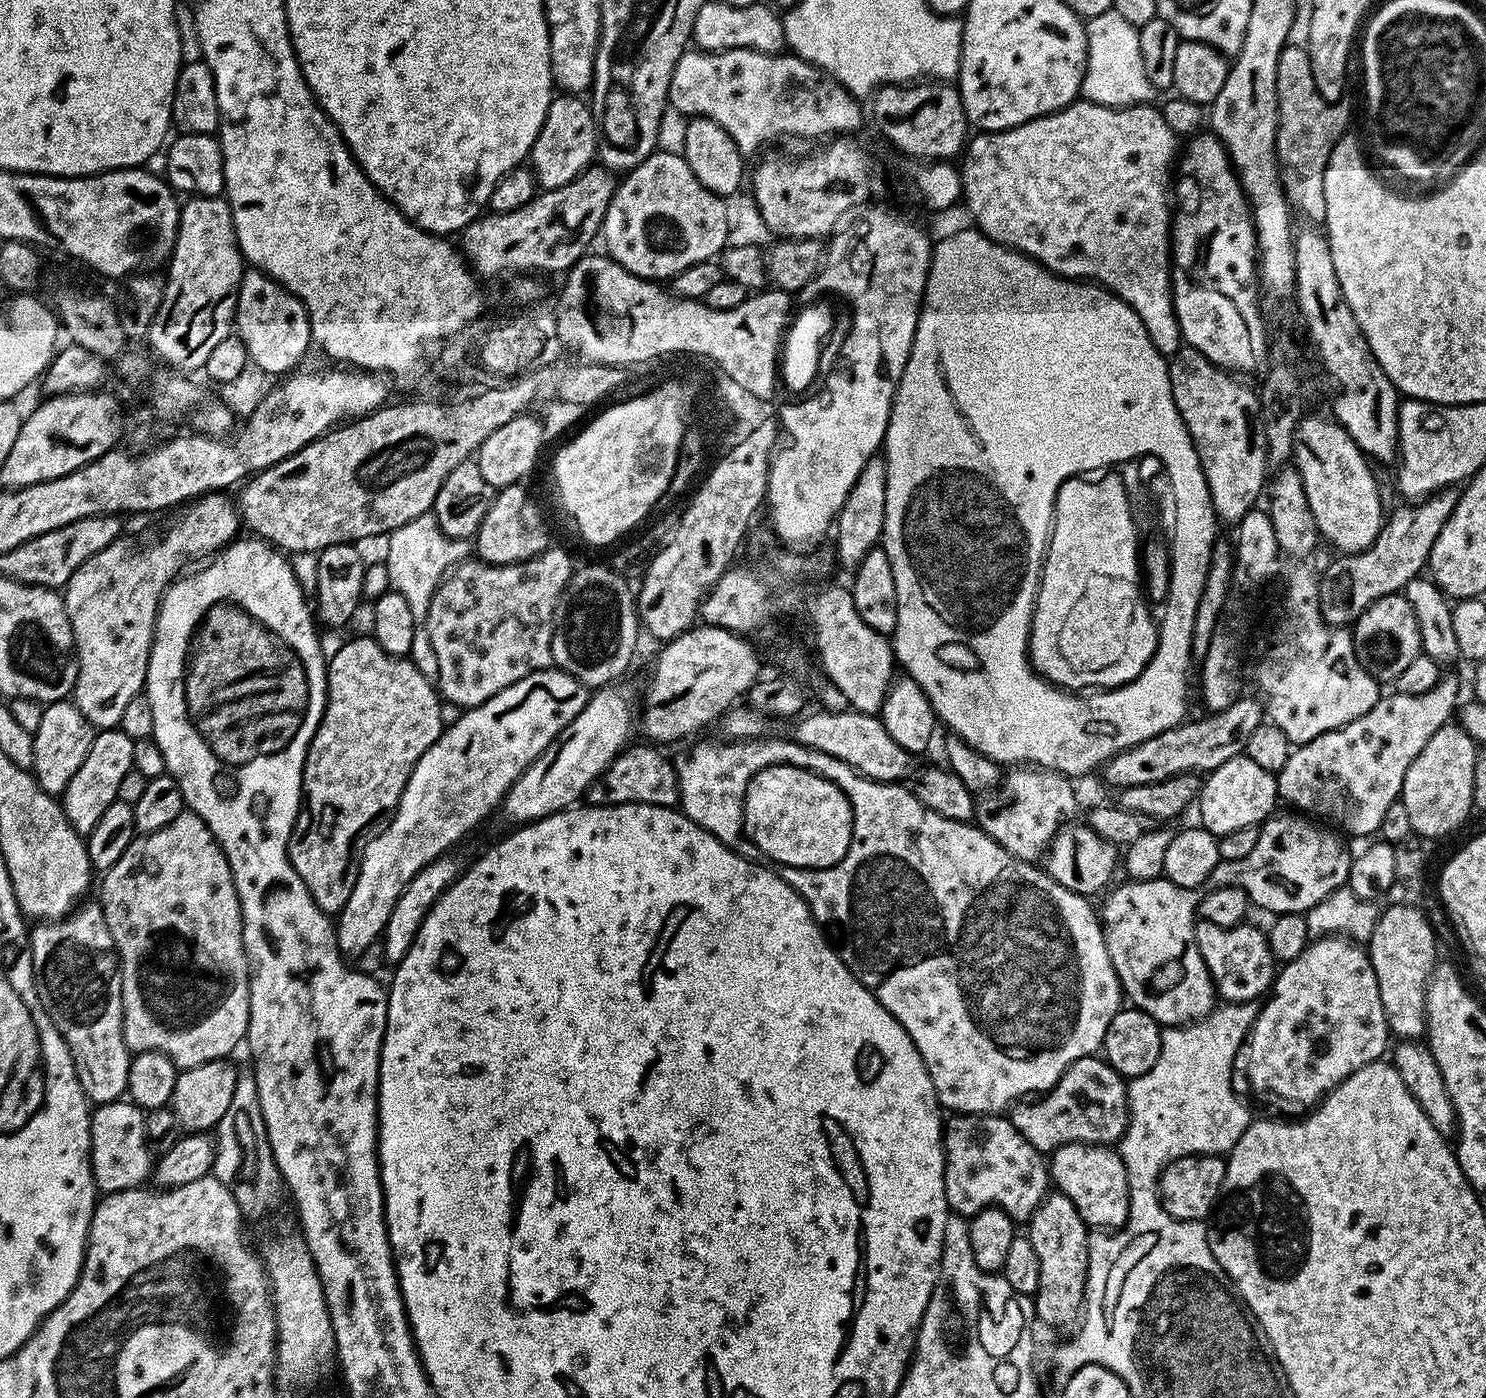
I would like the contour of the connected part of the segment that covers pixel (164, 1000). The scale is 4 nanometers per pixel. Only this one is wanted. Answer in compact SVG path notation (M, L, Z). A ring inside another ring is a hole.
M191 810L185 812L170 826L162 826L162 830L154 830L154 834L137 835L136 839L126 846L126 854L114 862L111 870L103 873L100 884L98 903L104 911L106 926L116 943L116 951L120 958L120 989L122 990L122 1014L124 1015L124 1041L129 1053L161 1052L176 1063L177 1069L202 1066L211 1060L223 1060L231 1057L236 1047L248 1035L248 1019L250 1018L250 990L248 989L248 959L244 953L244 923L238 890L234 886L232 871L227 867L226 854L220 849L220 843L214 834Z

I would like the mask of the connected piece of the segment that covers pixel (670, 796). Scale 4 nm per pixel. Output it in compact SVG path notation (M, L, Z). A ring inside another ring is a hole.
M629 743L628 747L610 762L610 766L602 770L602 774L594 778L586 793L589 805L597 808L623 804L649 804L663 808L676 808L679 805L680 787L673 757L668 757L664 753L667 751L661 750L655 743L643 743Z

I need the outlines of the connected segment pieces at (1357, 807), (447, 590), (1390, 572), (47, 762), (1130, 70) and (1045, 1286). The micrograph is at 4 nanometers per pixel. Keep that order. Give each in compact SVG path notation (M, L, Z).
M1445 675L1426 694L1411 696L1393 691L1391 695L1381 695L1369 712L1346 727L1293 747L1286 766L1276 776L1279 799L1293 804L1291 807L1297 813L1327 822L1341 833L1349 832L1352 836L1379 833L1390 802L1400 799L1410 762L1418 758L1418 750L1430 742L1433 734L1453 719L1460 684Z
M556 546L521 564L488 564L479 558L456 564L437 586L425 618L438 658L434 684L439 695L461 710L476 708L506 686L553 667L552 619L573 571L571 554Z
M1450 487L1419 502L1405 503L1405 508L1396 508L1393 512L1391 509L1371 546L1361 552L1337 555L1337 560L1330 561L1318 576L1318 602L1324 621L1351 626L1378 598L1403 593L1404 587L1427 569L1430 550L1458 501L1460 492Z
M53 700L42 714L42 723L34 733L34 762L31 771L36 781L50 795L59 797L66 790L70 778L78 774L78 766L86 762L86 754L92 745L94 729L92 723L68 700Z
M1109 10L1087 21L1088 65L1084 75L1083 99L1094 104L1106 104L1110 108L1127 108L1133 104L1149 103L1154 96L1150 78L1146 78L1146 66L1142 66L1142 50L1138 46L1140 33L1126 22L1122 14Z
M1056 1190L1044 1197L1031 1220L1027 1221L1026 1235L1030 1242L1034 1242L1038 1262L1042 1262L1038 1290L1034 1297L1036 1319L1043 1327L1045 1324L1048 1328L1071 1329L1081 1319L1084 1306L1084 1291L1088 1281L1090 1229L1078 1214L1074 1202L1070 1202L1070 1198Z

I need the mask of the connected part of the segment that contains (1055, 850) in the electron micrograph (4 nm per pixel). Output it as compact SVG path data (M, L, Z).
M1073 822L1061 827L1056 833L1056 837L1048 846L1047 860L1048 875L1054 877L1062 886L1066 886L1066 890L1085 898L1092 898L1095 892L1103 893L1113 883L1112 875L1115 874L1116 868L1118 872L1122 852L1117 845L1106 842L1106 838L1102 838L1088 827L1087 823Z

